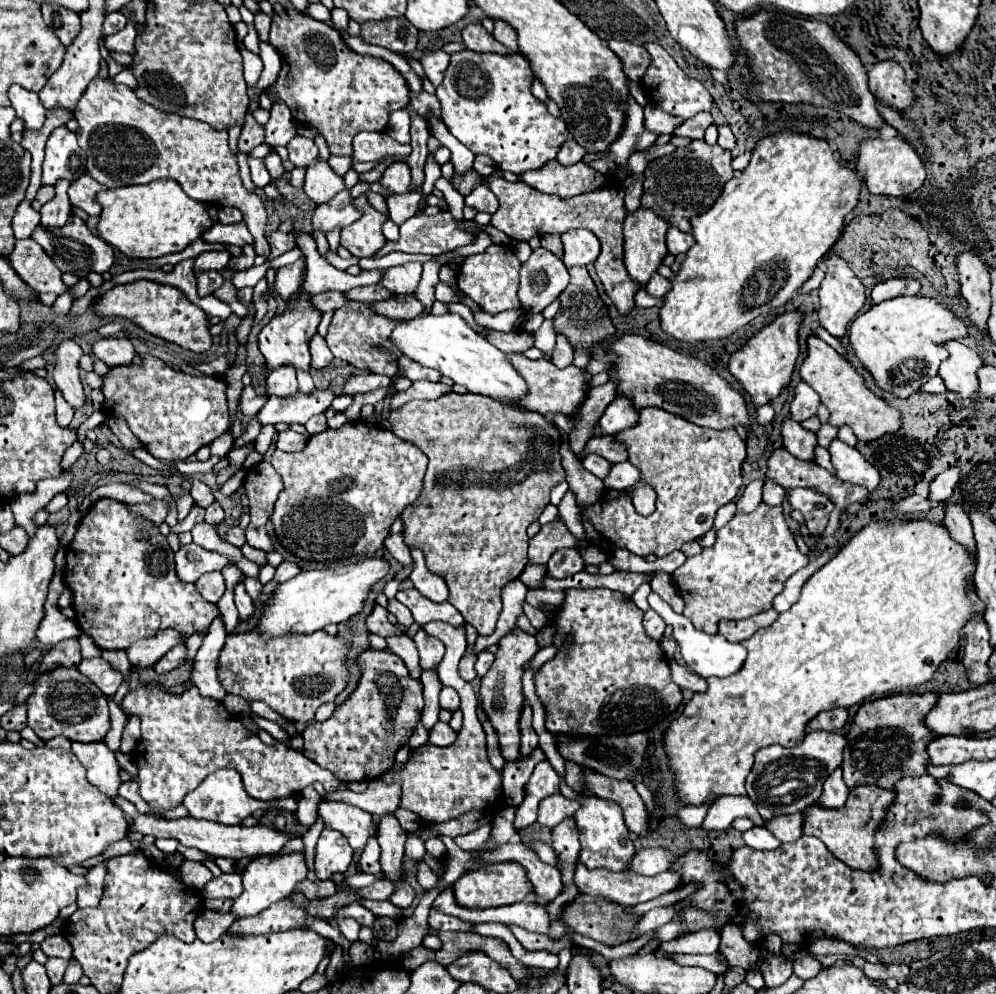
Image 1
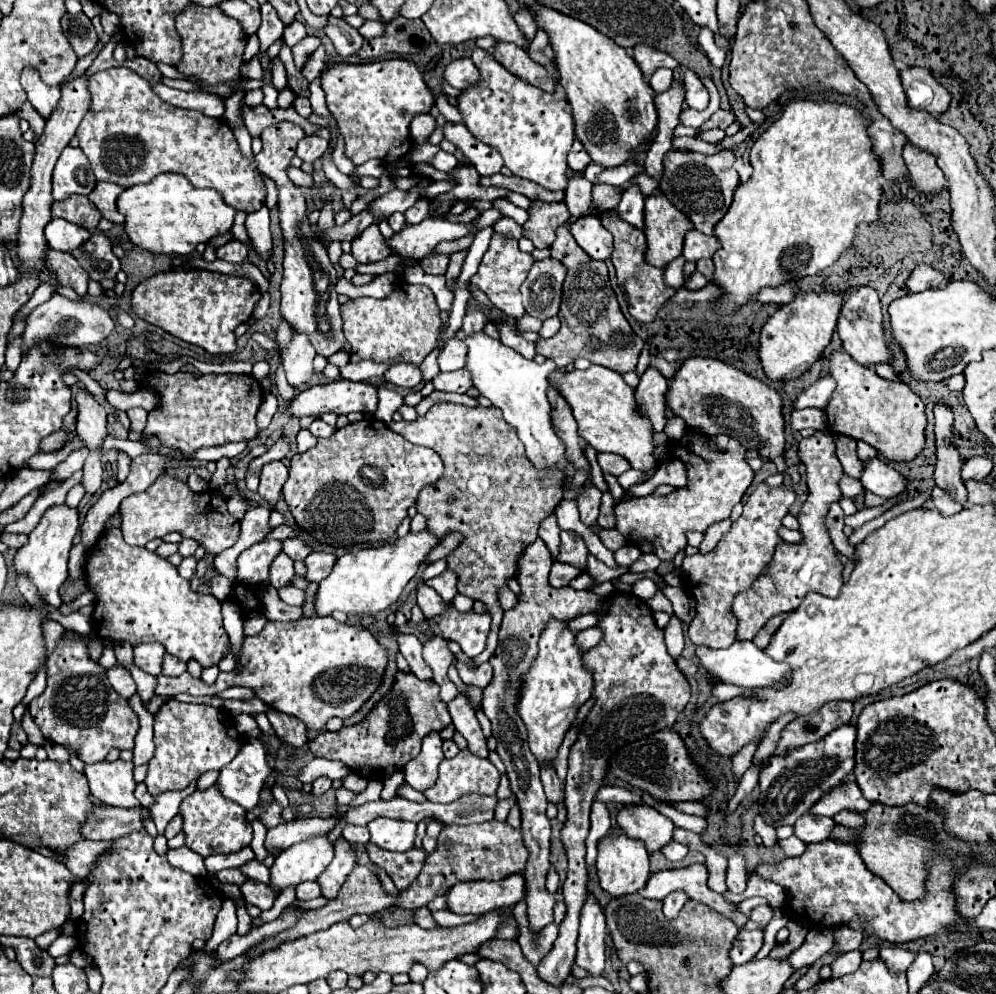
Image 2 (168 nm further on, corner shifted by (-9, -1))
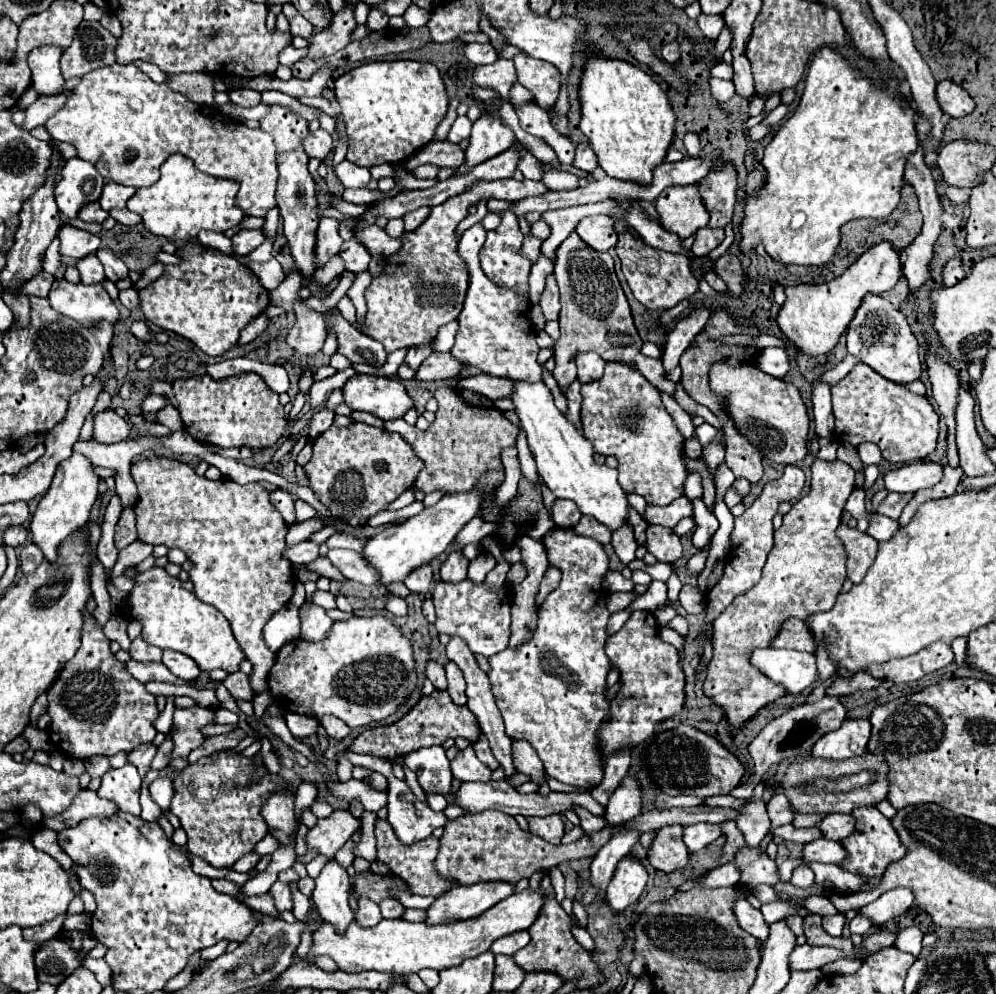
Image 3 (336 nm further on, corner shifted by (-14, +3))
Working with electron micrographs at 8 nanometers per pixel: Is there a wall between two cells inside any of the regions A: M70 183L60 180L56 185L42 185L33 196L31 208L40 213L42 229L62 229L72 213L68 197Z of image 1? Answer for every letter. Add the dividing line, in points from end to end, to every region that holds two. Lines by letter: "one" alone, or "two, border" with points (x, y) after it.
A: two, border (54, 185), (53, 197), (37, 210)

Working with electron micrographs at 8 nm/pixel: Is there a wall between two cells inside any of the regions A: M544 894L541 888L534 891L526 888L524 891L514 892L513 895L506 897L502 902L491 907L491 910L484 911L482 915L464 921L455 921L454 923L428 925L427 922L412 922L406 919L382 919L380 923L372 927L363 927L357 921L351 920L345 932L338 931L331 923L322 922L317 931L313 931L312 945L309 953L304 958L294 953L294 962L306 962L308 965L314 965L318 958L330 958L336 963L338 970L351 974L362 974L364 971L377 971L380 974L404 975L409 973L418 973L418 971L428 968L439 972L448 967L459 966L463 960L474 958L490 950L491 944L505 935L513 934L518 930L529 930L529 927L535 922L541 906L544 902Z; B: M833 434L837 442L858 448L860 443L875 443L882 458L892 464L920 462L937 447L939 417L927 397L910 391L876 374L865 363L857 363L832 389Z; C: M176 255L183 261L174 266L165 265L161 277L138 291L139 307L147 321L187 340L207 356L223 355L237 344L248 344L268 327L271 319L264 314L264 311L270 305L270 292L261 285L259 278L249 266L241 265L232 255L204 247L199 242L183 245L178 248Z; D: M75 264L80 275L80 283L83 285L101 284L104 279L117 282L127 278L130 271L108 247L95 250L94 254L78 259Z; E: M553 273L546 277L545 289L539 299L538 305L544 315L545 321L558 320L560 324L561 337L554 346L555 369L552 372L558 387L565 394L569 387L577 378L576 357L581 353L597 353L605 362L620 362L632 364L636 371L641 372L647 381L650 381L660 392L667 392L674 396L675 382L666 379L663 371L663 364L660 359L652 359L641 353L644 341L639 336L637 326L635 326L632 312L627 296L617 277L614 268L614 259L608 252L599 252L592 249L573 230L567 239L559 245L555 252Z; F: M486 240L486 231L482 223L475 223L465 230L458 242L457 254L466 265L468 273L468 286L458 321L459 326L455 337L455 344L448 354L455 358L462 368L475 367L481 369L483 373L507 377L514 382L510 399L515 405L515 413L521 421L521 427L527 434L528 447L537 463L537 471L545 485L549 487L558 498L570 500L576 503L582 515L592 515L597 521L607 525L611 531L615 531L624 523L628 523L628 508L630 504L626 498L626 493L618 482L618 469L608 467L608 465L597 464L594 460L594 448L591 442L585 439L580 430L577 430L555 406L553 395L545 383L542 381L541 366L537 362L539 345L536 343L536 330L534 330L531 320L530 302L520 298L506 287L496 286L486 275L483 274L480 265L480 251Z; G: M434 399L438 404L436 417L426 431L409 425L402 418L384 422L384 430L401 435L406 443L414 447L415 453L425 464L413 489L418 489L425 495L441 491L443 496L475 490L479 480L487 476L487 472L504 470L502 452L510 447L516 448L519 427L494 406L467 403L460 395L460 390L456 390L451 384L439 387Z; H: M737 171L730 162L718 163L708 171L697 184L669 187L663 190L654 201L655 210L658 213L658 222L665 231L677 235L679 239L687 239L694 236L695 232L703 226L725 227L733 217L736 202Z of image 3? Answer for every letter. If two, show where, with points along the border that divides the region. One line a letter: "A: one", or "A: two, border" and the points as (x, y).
A: one
B: one
C: two, border (263, 314), (255, 316), (240, 331), (238, 343)
D: two, border (94, 254), (102, 264), (106, 278)
E: two, border (553, 273), (552, 275), (556, 280), (559, 292), (560, 310), (558, 320)
F: two, border (511, 379), (524, 378), (530, 381), (541, 381)
G: one
H: two, border (696, 184), (699, 198), (709, 216), (708, 225)

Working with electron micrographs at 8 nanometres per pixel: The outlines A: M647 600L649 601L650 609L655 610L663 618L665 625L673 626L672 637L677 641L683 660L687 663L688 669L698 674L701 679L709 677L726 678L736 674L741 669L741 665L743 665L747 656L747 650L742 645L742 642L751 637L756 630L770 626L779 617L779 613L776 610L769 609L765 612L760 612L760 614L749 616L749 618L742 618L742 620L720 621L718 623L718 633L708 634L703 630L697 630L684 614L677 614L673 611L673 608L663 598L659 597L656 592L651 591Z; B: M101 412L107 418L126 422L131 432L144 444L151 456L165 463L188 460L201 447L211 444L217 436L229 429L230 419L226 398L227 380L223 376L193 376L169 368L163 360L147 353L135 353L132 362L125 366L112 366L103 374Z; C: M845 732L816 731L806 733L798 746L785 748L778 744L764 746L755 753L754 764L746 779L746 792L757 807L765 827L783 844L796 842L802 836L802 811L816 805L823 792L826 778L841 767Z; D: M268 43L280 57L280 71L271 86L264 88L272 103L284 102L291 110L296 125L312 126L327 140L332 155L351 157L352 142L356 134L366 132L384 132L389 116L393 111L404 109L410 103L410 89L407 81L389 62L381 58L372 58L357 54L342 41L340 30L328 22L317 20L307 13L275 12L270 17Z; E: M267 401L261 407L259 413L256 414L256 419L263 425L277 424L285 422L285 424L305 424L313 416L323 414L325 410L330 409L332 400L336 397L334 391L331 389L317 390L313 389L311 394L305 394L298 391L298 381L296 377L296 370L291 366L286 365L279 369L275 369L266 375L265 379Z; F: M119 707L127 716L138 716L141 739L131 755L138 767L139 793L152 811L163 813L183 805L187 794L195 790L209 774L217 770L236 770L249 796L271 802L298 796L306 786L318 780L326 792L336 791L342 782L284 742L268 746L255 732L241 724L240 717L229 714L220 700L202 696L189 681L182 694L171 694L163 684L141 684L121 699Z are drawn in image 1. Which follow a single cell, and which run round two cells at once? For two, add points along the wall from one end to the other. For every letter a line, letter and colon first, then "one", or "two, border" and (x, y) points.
A: two, border (718, 633), (730, 641), (741, 643)
B: one
C: two, border (801, 813), (795, 812), (781, 816), (772, 816), (765, 821)
D: one
E: two, border (298, 392), (288, 397), (268, 396)
F: one

